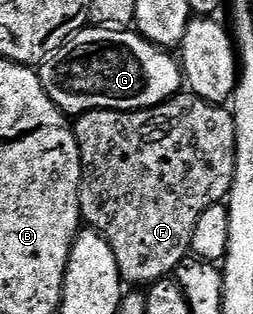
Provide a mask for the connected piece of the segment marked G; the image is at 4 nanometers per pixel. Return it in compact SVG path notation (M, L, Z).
M88 26L52 52L38 69L45 94L68 117L108 108L114 112L136 112L164 104L184 87L183 70L170 51L150 44L135 30Z

